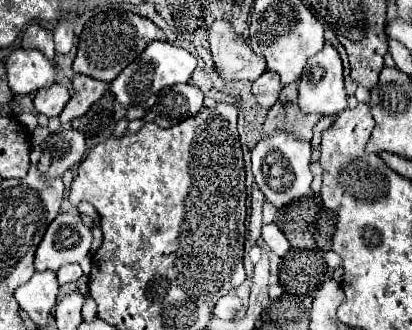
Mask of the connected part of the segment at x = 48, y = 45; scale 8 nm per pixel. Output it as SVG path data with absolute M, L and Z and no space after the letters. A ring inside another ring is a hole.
M33 23L33 25L27 27L27 31L23 33L23 39L21 39L21 45L23 45L25 49L37 49L37 51L41 51L47 59L53 59L53 57L55 57L51 31L43 29L43 27L37 25L37 23Z

